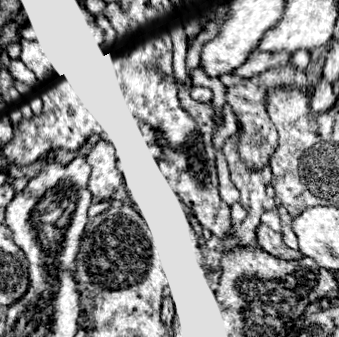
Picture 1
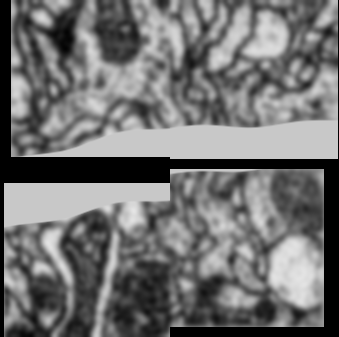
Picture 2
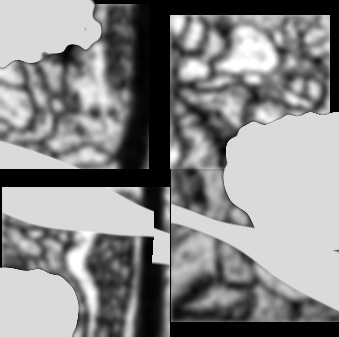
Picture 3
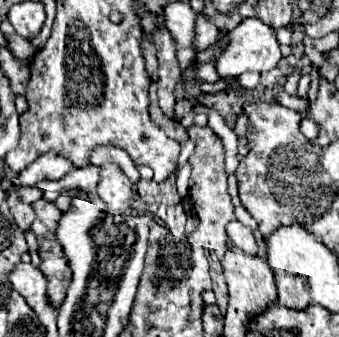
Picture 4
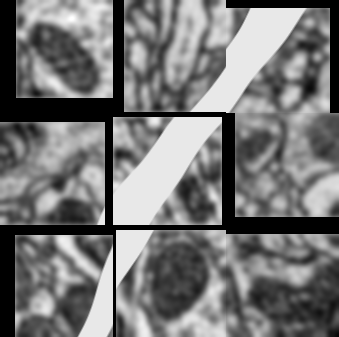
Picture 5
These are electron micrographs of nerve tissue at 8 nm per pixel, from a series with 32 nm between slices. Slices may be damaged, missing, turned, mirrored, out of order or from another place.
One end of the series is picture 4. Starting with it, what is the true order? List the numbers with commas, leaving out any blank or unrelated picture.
4, 3, 2, 1, 5

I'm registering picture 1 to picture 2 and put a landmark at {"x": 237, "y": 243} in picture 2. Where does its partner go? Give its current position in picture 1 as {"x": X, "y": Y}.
{"x": 265, "y": 214}

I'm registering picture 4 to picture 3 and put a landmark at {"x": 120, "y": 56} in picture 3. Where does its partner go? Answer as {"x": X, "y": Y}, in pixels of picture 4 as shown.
{"x": 77, "y": 73}

